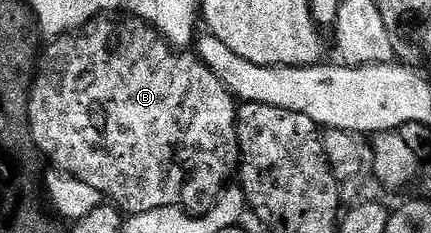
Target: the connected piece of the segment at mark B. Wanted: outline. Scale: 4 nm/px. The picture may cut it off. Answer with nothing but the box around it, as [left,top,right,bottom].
[28,18,240,217]

